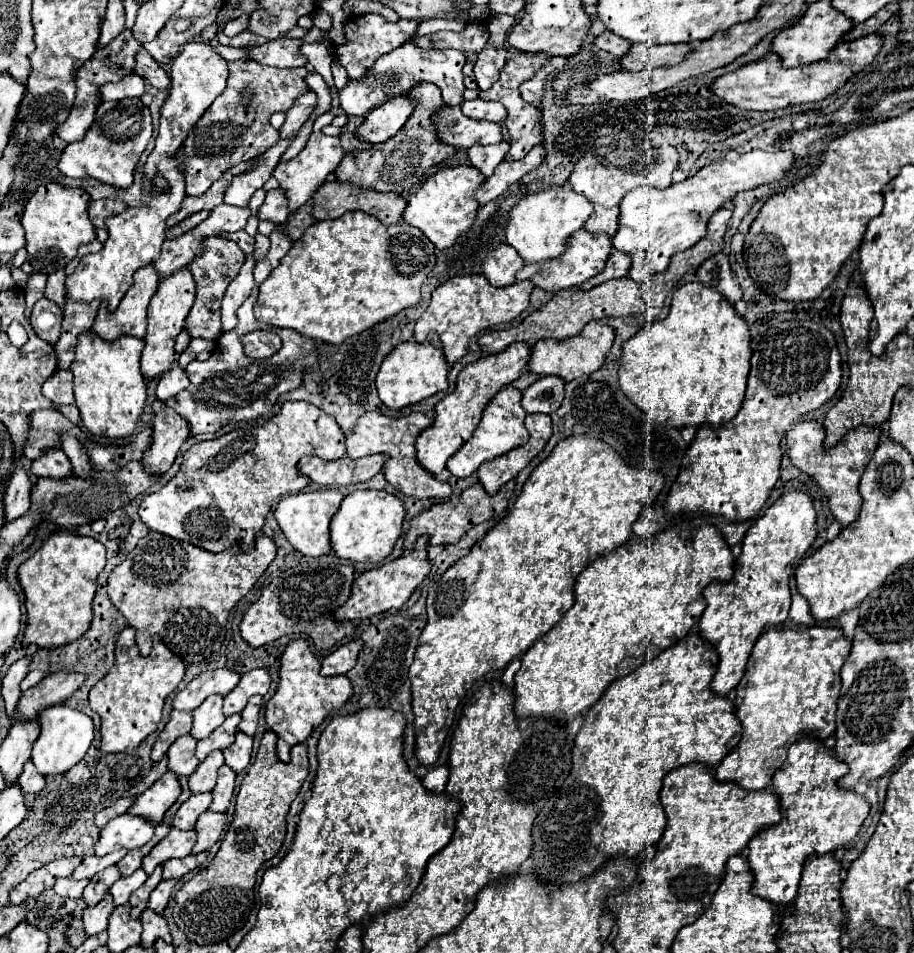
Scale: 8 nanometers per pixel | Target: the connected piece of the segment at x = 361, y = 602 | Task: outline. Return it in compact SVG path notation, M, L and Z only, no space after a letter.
M419 537L415 547L411 551L403 553L399 559L385 563L377 569L365 571L361 577L357 577L353 583L353 591L351 591L349 601L335 611L335 619L337 621L345 621L345 619L357 621L357 619L367 619L377 613L383 613L389 607L403 607L407 603L407 599L411 597L411 593L419 587L419 583L431 571L431 563L427 557L427 545L429 545L429 537Z

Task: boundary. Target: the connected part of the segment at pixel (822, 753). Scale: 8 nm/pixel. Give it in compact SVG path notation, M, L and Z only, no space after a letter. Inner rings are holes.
M801 739L789 747L789 755L781 769L773 775L773 793L779 797L781 805L781 823L777 827L769 827L769 831L761 831L761 835L755 835L749 841L747 861L753 873L753 887L751 891L755 895L761 895L763 899L771 901L773 905L787 905L787 901L793 901L797 897L797 885L801 877L801 869L811 855L829 855L837 847L845 847L853 841L853 837L859 833L863 821L869 815L869 803L865 799L859 799L855 791L843 791L837 789L837 779L847 773L847 765L835 757L835 753L829 753L823 743L817 743L817 739Z

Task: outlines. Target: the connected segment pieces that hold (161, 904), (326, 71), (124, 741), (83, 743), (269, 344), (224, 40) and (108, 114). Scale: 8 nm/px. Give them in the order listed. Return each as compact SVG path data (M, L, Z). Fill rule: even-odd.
M165 879L165 881L161 881L161 883L157 885L157 889L151 893L147 905L149 905L155 913L161 913L161 911L167 907L167 903L169 903L169 897L171 897L175 885L177 885L177 879Z
M323 40L314 43L305 43L300 47L300 52L312 64L315 71L319 72L326 82L330 94L333 95L337 89L334 86L331 63L334 58L332 46L329 41Z
M131 627L123 629L117 639L115 661L121 665L115 663L111 671L89 691L89 707L101 717L101 751L105 753L133 753L139 743L157 729L165 699L177 689L185 675L185 663L181 657L171 653L157 637L153 637L149 657L139 655L125 663L129 655L139 655L135 631Z
M53 705L49 709L39 711L37 721L41 725L41 733L33 745L31 761L35 763L37 771L41 775L57 775L67 773L71 767L75 767L93 741L93 721L85 713L77 709L69 709L65 705Z
M259 330L247 333L241 338L246 355L253 355L253 359L265 359L281 347L281 337L273 331Z
M243 31L235 37L225 37L225 35L217 35L219 43L221 45L229 45L229 47L255 47L255 45L263 45L267 39L265 37L259 37L259 35L253 35L249 31Z
M125 99L125 101L103 101L93 127L81 141L69 143L59 159L59 171L63 177L83 179L93 177L101 183L107 183L115 189L127 189L135 181L135 165L145 151L153 133L149 109L141 103L141 99Z

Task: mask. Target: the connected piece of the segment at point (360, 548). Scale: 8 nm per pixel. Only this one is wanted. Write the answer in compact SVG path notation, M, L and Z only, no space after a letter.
M359 489L349 493L331 521L333 555L341 559L351 559L351 561L363 561L363 563L383 561L387 555L391 555L395 541L403 531L405 513L407 511L403 501L385 489L379 489L379 491Z

